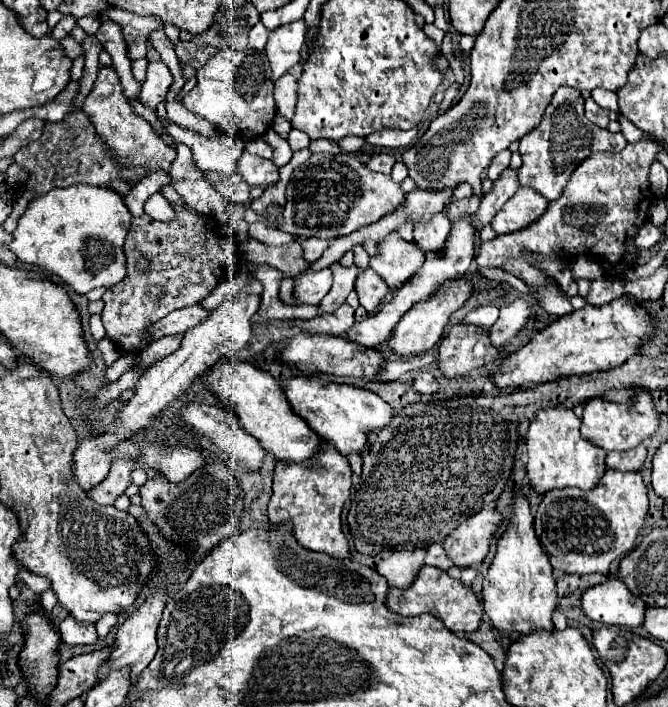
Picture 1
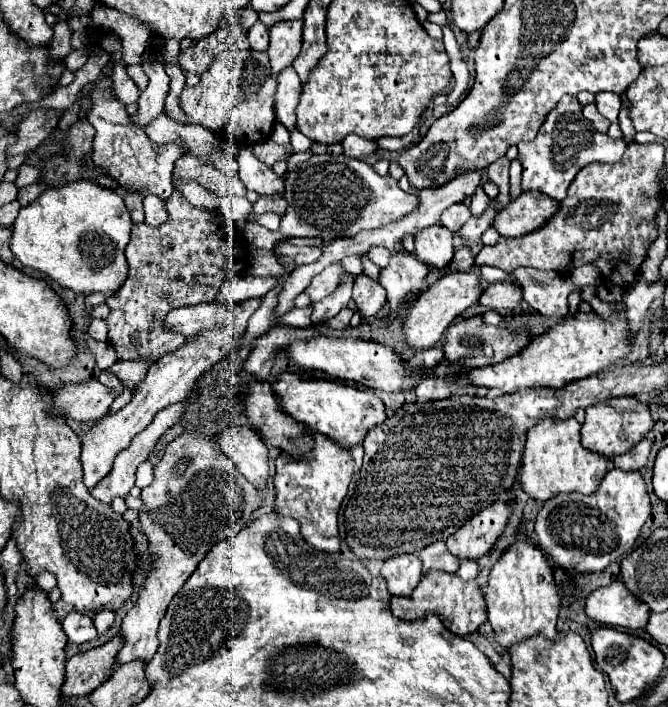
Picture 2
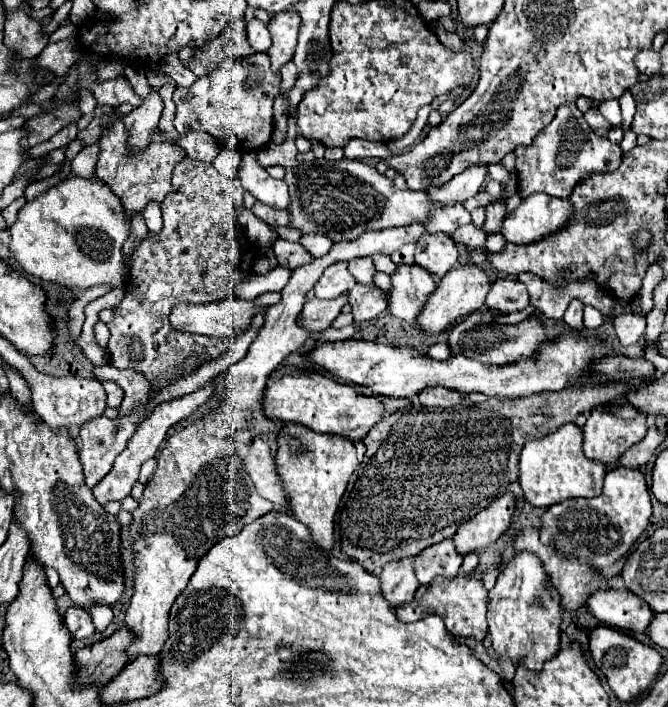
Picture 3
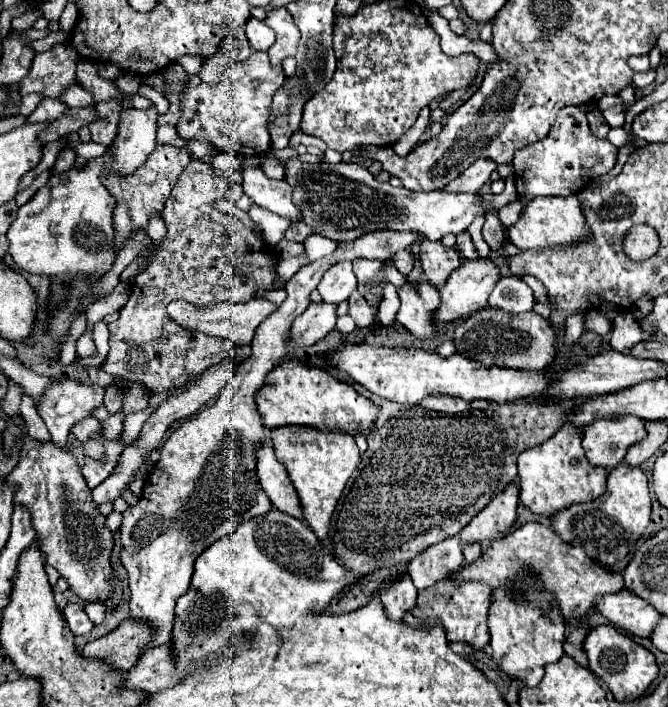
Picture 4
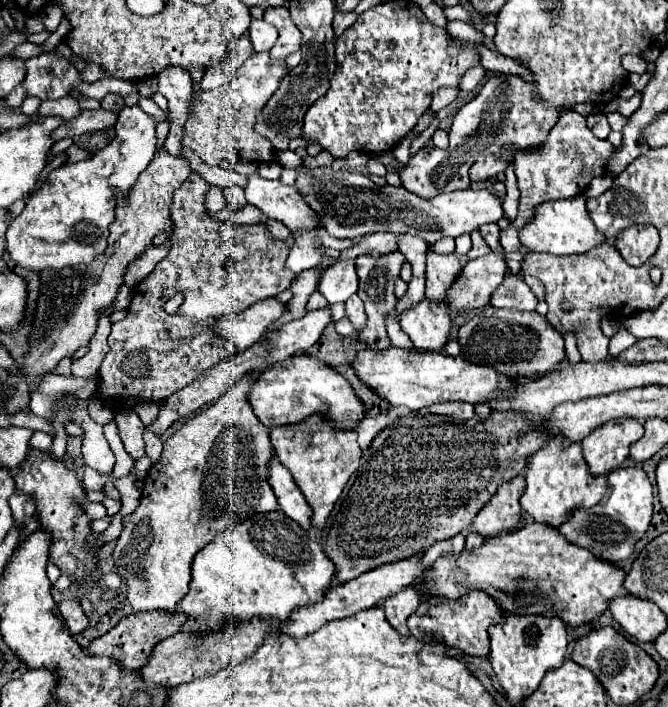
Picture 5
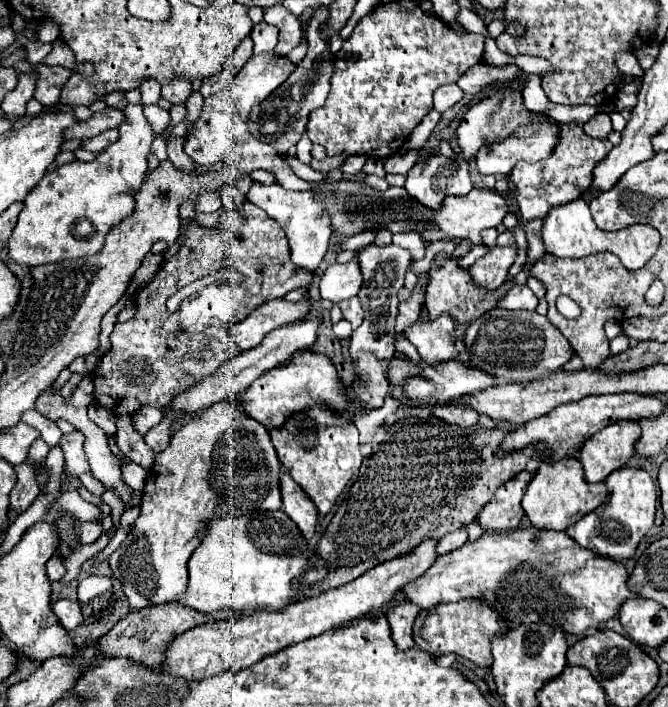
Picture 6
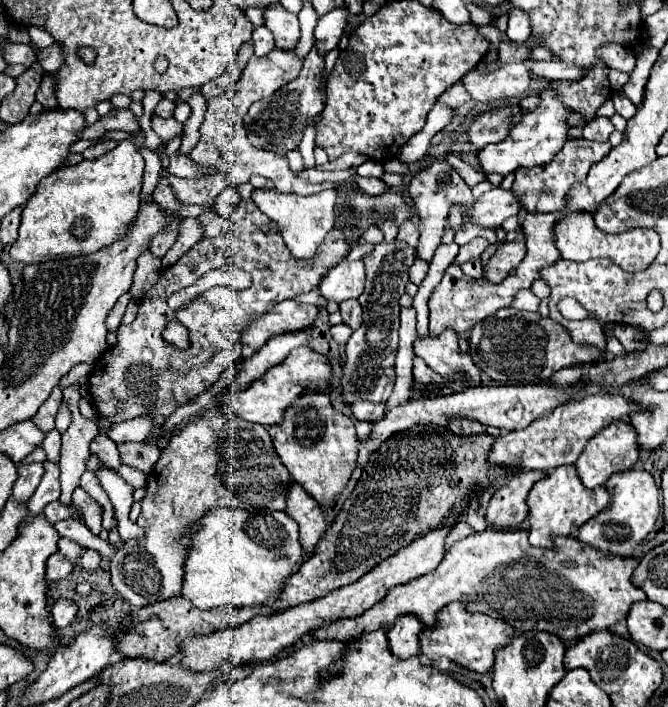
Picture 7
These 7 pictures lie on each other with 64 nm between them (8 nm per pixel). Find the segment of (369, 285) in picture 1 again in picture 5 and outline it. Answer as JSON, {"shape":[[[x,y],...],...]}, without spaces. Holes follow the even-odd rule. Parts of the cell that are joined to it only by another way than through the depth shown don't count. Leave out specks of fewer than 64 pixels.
{"shape":[[[358,294],[350,296],[346,300],[346,316],[350,318],[350,322],[354,324],[356,330],[362,330],[364,328],[364,322],[366,322],[366,310],[364,310],[364,304],[362,300],[358,298]]]}

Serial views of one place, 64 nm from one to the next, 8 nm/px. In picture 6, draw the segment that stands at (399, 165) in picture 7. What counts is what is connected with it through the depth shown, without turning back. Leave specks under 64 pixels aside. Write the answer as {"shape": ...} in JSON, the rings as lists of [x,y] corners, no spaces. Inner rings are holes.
{"shape":[[[410,150],[404,156],[399,154],[392,154],[386,159],[383,159],[384,169],[386,162],[386,173],[388,174],[401,174],[406,176],[410,168],[417,161],[417,155],[419,152],[416,150]]]}

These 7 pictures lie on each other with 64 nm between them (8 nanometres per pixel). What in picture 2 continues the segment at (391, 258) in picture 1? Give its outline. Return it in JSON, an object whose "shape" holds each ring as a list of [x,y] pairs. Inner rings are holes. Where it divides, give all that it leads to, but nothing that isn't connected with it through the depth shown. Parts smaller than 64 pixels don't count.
{"shape":[[[402,242],[390,254],[390,264],[380,270],[380,284],[388,292],[390,308],[398,310],[408,292],[422,292],[424,286],[428,286],[428,266],[424,266],[424,262],[416,258],[416,254],[408,252]]]}

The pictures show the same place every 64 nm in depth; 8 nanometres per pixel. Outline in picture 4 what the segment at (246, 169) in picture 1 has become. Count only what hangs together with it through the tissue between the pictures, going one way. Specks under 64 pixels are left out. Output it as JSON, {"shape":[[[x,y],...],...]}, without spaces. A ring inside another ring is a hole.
{"shape":[[[244,168],[242,170],[244,176],[244,194],[252,198],[254,204],[290,218],[292,222],[300,220],[300,210],[294,206],[292,202],[292,188],[286,180],[272,180],[268,178],[260,168]]]}

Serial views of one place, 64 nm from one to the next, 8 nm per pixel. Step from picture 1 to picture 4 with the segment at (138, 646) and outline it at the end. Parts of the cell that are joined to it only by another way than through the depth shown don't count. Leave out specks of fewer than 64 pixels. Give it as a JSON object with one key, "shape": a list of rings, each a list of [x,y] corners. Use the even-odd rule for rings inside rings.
{"shape":[[[478,158],[468,170],[464,170],[464,174],[460,174],[460,178],[456,178],[456,182],[450,182],[450,186],[446,186],[442,192],[478,194],[480,188],[488,182],[492,170],[496,170],[496,162]],[[369,232],[356,242],[340,242],[330,256],[302,266],[284,286],[288,294],[286,300],[258,326],[250,344],[252,354],[238,364],[234,378],[220,390],[220,398],[214,406],[184,422],[160,448],[160,460],[146,476],[146,486],[138,504],[124,512],[122,522],[124,550],[120,558],[128,572],[130,616],[150,624],[154,632],[154,638],[146,648],[170,642],[174,604],[190,586],[196,558],[216,540],[234,532],[240,524],[274,510],[254,474],[252,444],[262,442],[264,438],[256,394],[264,386],[266,374],[288,356],[292,322],[310,304],[310,292],[336,262],[356,258],[388,260],[416,240],[420,240],[420,234],[415,232]]]}

